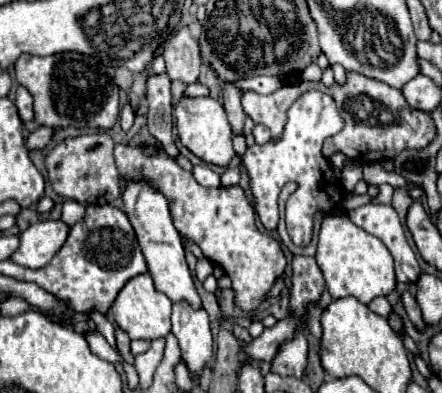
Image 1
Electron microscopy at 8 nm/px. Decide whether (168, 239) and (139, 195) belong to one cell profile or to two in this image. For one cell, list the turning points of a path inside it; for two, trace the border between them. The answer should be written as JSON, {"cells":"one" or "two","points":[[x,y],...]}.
{"cells":"one","points":[[163,212]]}

